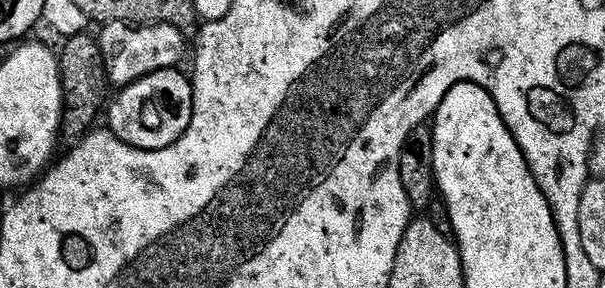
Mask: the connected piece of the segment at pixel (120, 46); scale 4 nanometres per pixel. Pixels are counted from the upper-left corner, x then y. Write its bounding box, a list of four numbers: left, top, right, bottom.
[99,22,186,88]

